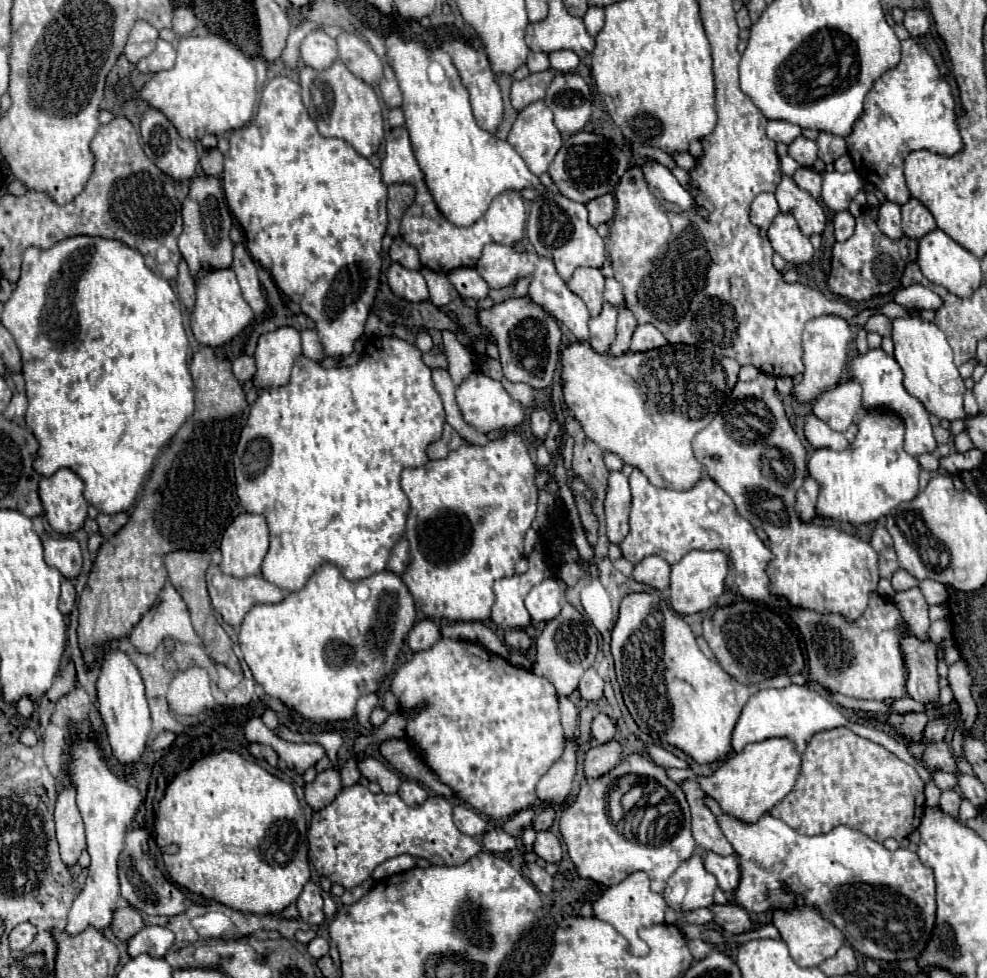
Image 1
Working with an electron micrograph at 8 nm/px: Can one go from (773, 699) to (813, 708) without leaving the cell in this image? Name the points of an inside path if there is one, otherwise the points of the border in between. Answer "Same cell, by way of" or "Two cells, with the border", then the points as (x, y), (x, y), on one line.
Same cell, by way of (794, 705)

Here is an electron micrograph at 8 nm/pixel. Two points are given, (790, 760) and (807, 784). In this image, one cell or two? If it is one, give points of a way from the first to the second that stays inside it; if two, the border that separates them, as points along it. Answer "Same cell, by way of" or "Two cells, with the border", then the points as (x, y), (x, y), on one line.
Two cells, with the border (769, 813), (772, 807), (775, 807), (790, 791), (793, 791), (794, 785), (801, 773), (803, 753)

